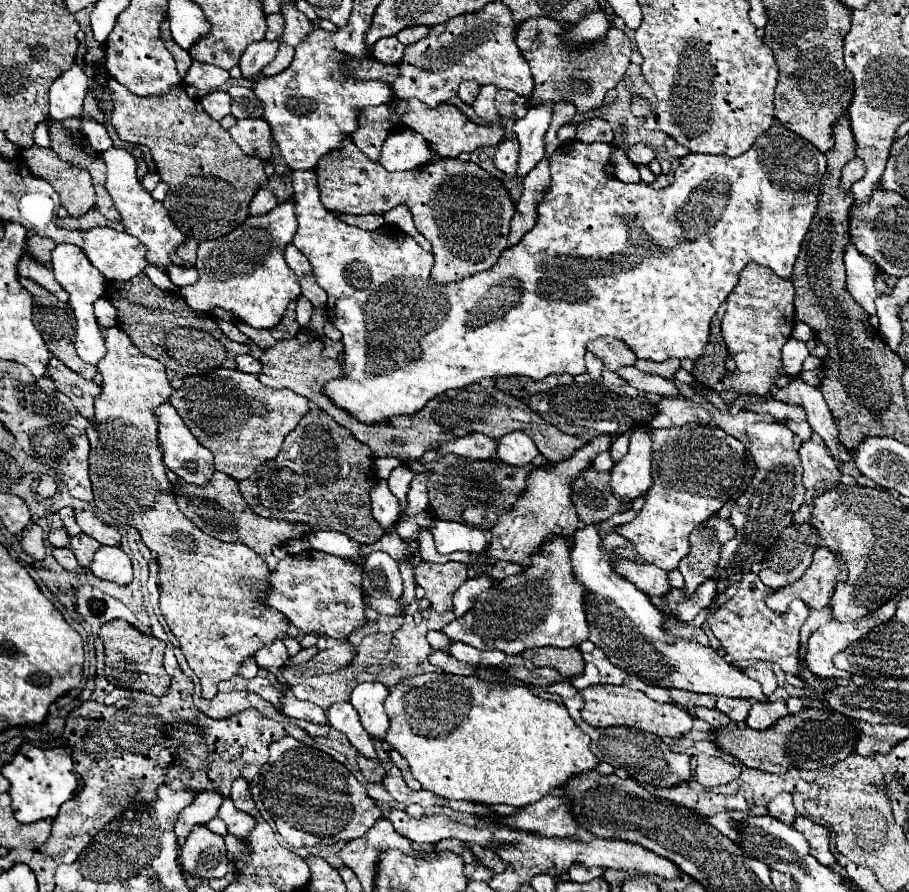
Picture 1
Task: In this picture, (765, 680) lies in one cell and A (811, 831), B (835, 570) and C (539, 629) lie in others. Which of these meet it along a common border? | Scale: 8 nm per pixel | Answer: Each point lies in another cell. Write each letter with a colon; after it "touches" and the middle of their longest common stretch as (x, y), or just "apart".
A: apart
B: apart
C: apart

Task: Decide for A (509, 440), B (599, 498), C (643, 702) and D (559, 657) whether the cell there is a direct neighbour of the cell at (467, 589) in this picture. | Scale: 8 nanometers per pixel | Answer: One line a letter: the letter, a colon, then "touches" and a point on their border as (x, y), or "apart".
A: apart
B: apart
C: apart
D: apart

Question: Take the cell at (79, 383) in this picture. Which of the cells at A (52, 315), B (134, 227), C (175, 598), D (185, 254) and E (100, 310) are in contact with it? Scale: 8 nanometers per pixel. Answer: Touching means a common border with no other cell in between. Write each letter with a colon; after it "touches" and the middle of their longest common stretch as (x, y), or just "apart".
A: touches (71, 368)
B: apart
C: touches (94, 404)
D: apart
E: apart

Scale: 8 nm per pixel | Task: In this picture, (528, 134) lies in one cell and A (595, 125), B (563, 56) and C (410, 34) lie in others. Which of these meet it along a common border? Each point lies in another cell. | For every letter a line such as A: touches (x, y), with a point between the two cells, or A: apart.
A: apart
B: touches (542, 100)
C: apart

